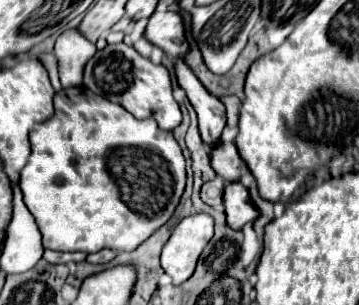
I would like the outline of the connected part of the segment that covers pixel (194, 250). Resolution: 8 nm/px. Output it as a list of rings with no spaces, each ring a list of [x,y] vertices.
[[[208,214],[186,216],[172,232],[162,248],[162,268],[172,276],[174,284],[186,282],[198,262],[208,240],[214,236],[214,220]]]

